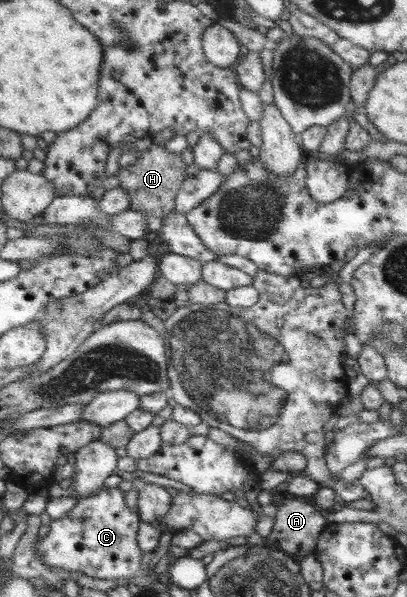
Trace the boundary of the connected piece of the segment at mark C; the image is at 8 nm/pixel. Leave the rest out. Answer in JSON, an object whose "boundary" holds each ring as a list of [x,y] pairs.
{"boundary":[[[101,488],[101,494],[78,499],[69,514],[59,520],[52,519],[50,531],[37,543],[37,556],[41,550],[44,564],[92,578],[140,581],[143,552],[137,542],[137,532],[141,521],[140,511],[129,508],[127,494],[121,488]]]}

